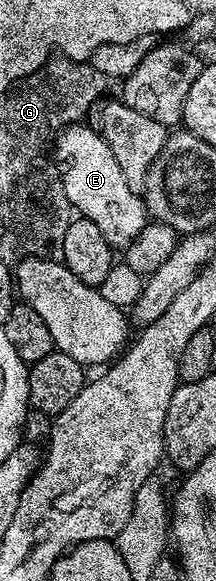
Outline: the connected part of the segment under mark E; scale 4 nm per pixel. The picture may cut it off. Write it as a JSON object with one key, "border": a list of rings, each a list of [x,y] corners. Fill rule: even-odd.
{"border":[[[87,125],[65,127],[54,140],[54,163],[65,200],[72,202],[83,218],[94,221],[113,248],[123,249],[135,241],[150,221],[148,209],[141,192],[130,189],[114,153],[110,153],[106,141],[95,129]]]}

